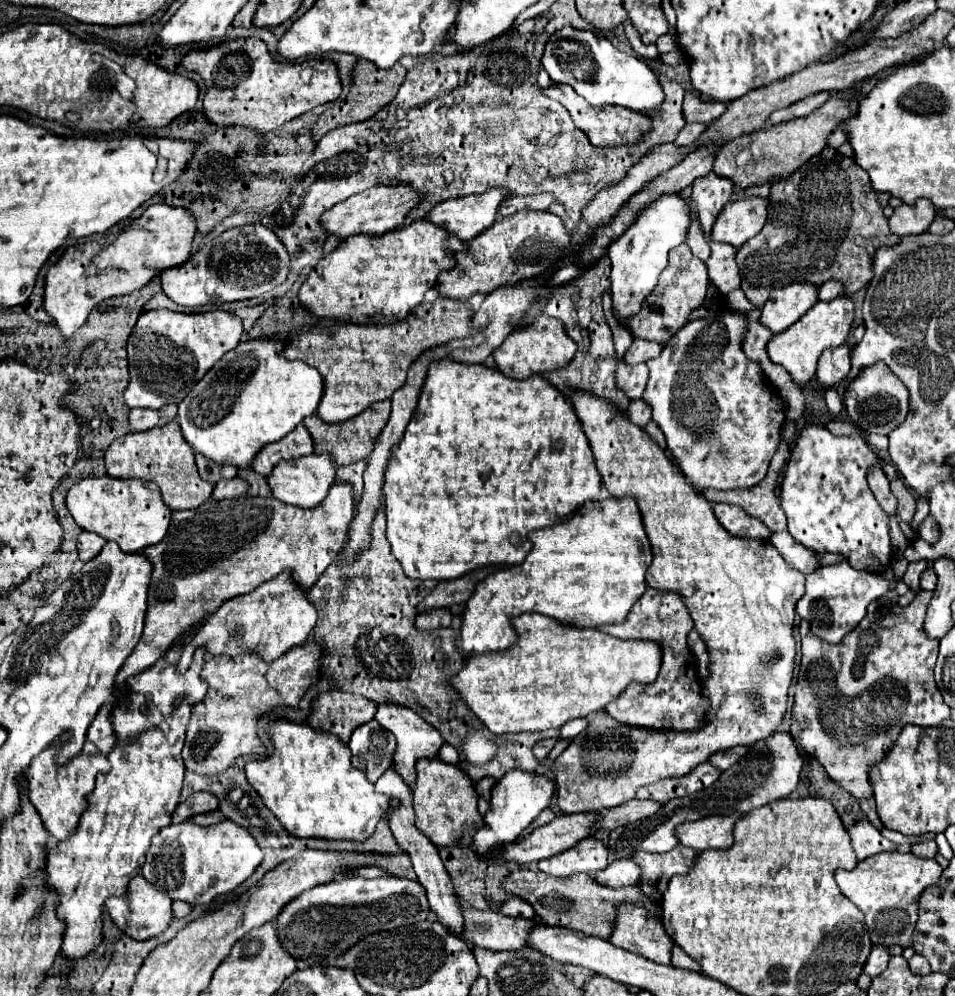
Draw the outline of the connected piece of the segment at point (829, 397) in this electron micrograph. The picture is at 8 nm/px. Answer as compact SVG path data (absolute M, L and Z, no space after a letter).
M831 387L827 393L825 393L825 401L827 401L827 407L831 413L839 413L841 409L841 399L839 399L839 387Z

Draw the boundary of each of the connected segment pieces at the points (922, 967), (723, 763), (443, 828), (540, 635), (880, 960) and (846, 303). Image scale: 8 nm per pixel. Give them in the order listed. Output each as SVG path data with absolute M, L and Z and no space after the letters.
M913 955L909 959L909 969L915 973L915 975L929 975L931 973L931 965L929 961L923 957L923 955Z
M739 747L739 749L727 749L727 751L713 753L713 755L709 757L709 763L711 763L713 767L717 767L719 771L725 771L725 769L729 769L743 753L747 753L747 749L749 749L749 747Z
M439 757L419 759L417 765L417 781L413 787L413 809L415 809L415 827L425 833L437 847L455 845L467 847L475 829L483 825L483 817L477 811L477 791L471 777L461 771L457 765L445 763Z
M541 613L515 619L519 645L491 657L471 657L451 679L463 701L491 733L521 733L559 729L571 719L589 717L615 701L629 683L655 683L663 649L659 641L623 641L599 629L577 629Z
M873 945L873 951L863 967L863 973L869 975L869 977L877 977L885 967L887 967L887 961L889 961L889 953L883 945Z
M837 297L837 299L827 301L827 303L817 301L801 317L801 321L797 321L789 329L785 329L785 331L771 337L771 341L767 345L769 359L775 365L781 365L791 375L791 381L797 383L799 387L809 385L813 381L813 377L815 377L817 363L819 363L819 357L823 355L823 351L827 347L839 347L839 345L845 343L845 339L849 335L849 329L851 329L853 315L855 315L853 301L849 297Z

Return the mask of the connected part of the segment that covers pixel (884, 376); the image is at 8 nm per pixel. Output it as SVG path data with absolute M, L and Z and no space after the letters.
M879 361L875 365L865 367L853 381L849 381L847 385L847 393L845 393L845 409L849 419L861 427L867 433L879 433L879 435L889 435L893 429L897 429L905 417L907 417L907 399L909 399L909 391L907 387L889 371L889 367Z

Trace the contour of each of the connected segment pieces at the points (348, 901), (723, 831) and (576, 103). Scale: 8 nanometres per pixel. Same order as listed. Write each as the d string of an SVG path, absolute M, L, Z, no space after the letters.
M339 877L331 883L303 891L303 895L289 901L275 919L275 929L281 947L295 957L295 961L313 967L335 965L335 961L361 939L403 925L413 925L427 917L429 903L425 889L417 881L403 877Z
M711 815L697 821L685 821L675 827L675 835L681 845L695 851L727 849L733 845L735 815Z
M553 85L551 89L545 91L547 97L559 101L573 117L573 123L585 133L589 135L591 145L595 147L621 147L621 145L635 145L637 141L643 139L643 135L647 135L653 129L653 117L643 115L643 113L633 113L629 109L619 109L613 105L607 107L591 107L587 105L587 101L583 97L579 97L573 89L565 91L565 85Z

